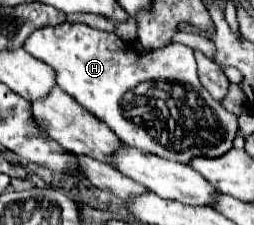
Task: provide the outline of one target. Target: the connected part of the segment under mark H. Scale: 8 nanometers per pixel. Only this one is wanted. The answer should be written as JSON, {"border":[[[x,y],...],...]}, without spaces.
{"border":[[[64,22],[34,32],[30,40],[26,40],[24,50],[52,66],[56,70],[58,86],[66,94],[70,94],[80,106],[84,106],[90,114],[94,114],[106,126],[110,126],[116,132],[116,136],[128,146],[182,164],[188,164],[196,156],[218,158],[232,150],[238,132],[238,116],[224,110],[222,104],[214,100],[206,92],[206,88],[202,88],[196,76],[194,52],[184,44],[168,44],[146,56],[140,56],[130,42],[120,40],[116,34],[108,34],[86,24]]]}

